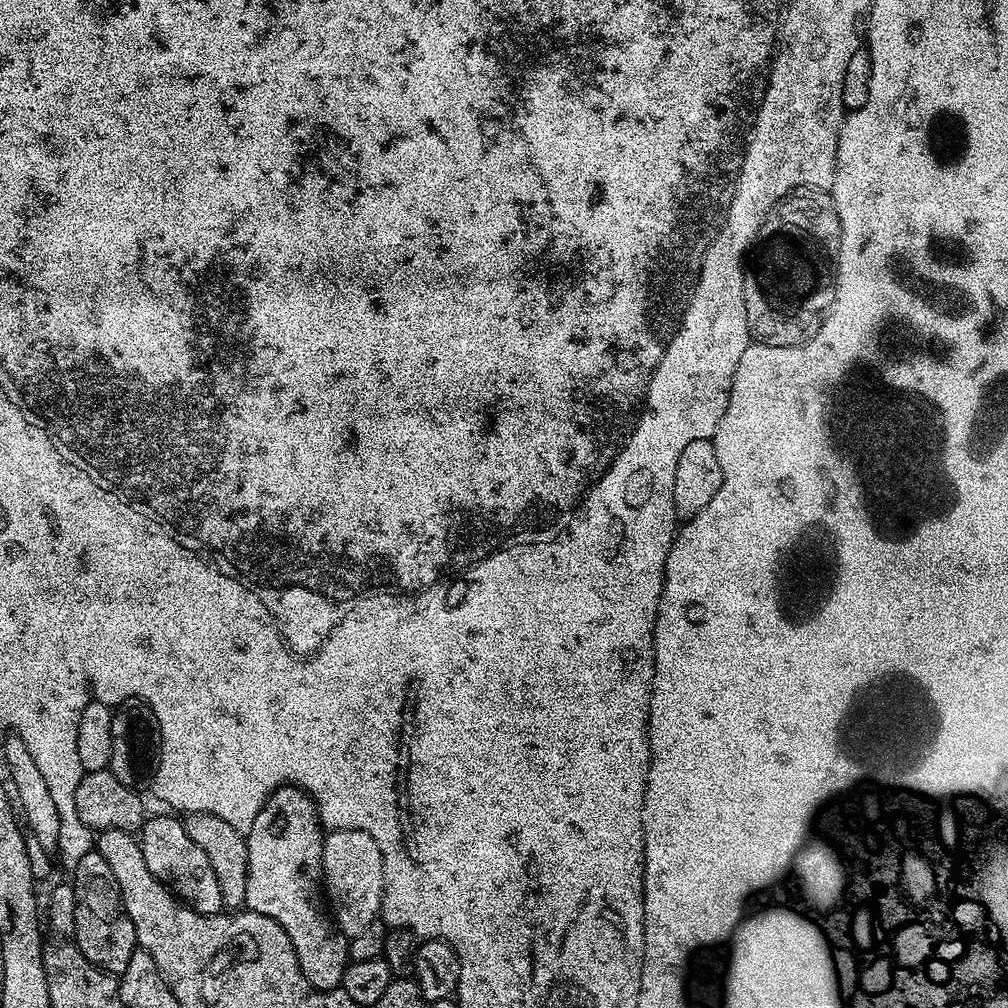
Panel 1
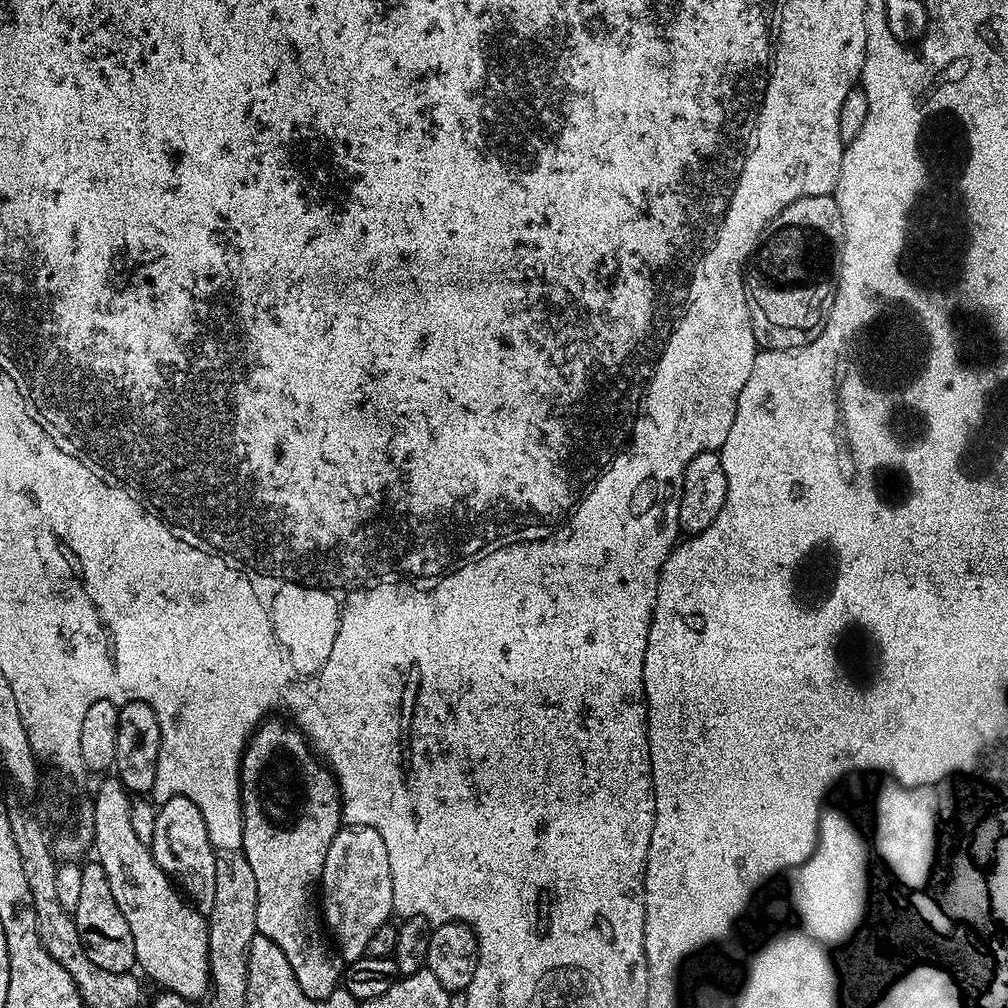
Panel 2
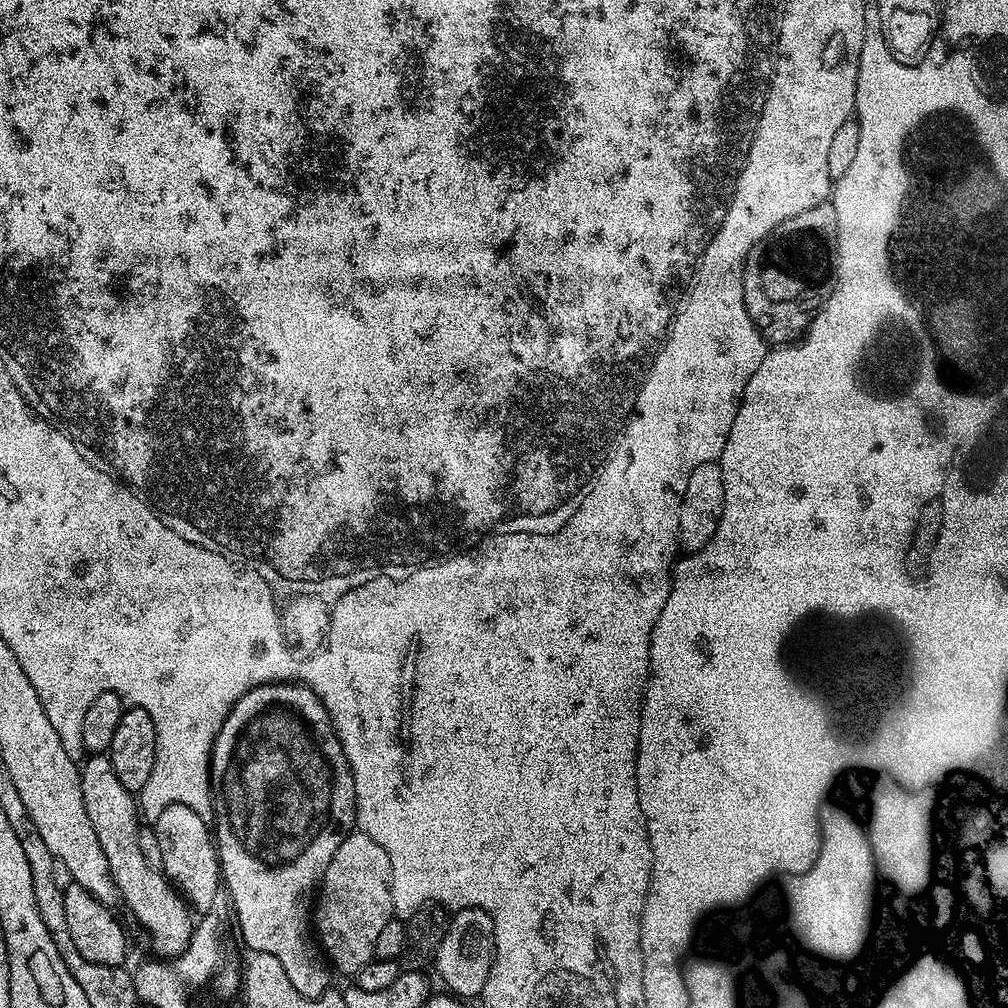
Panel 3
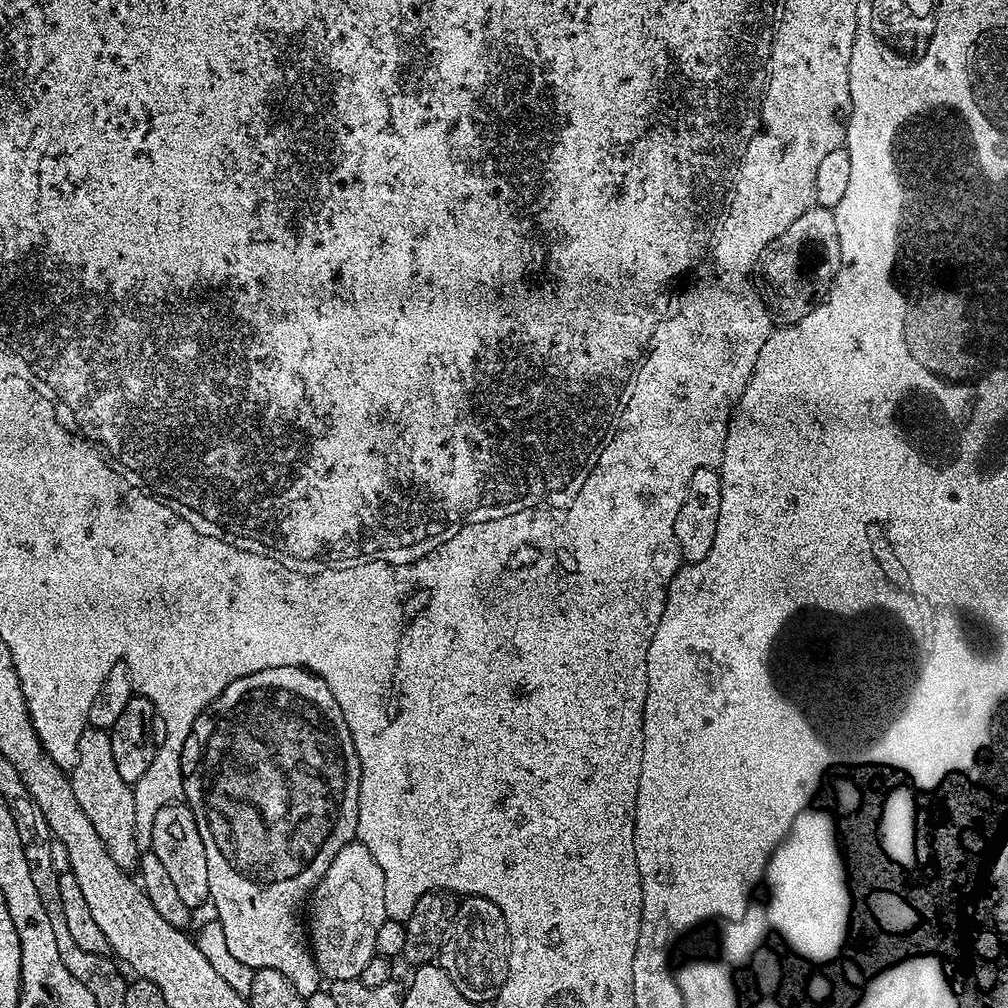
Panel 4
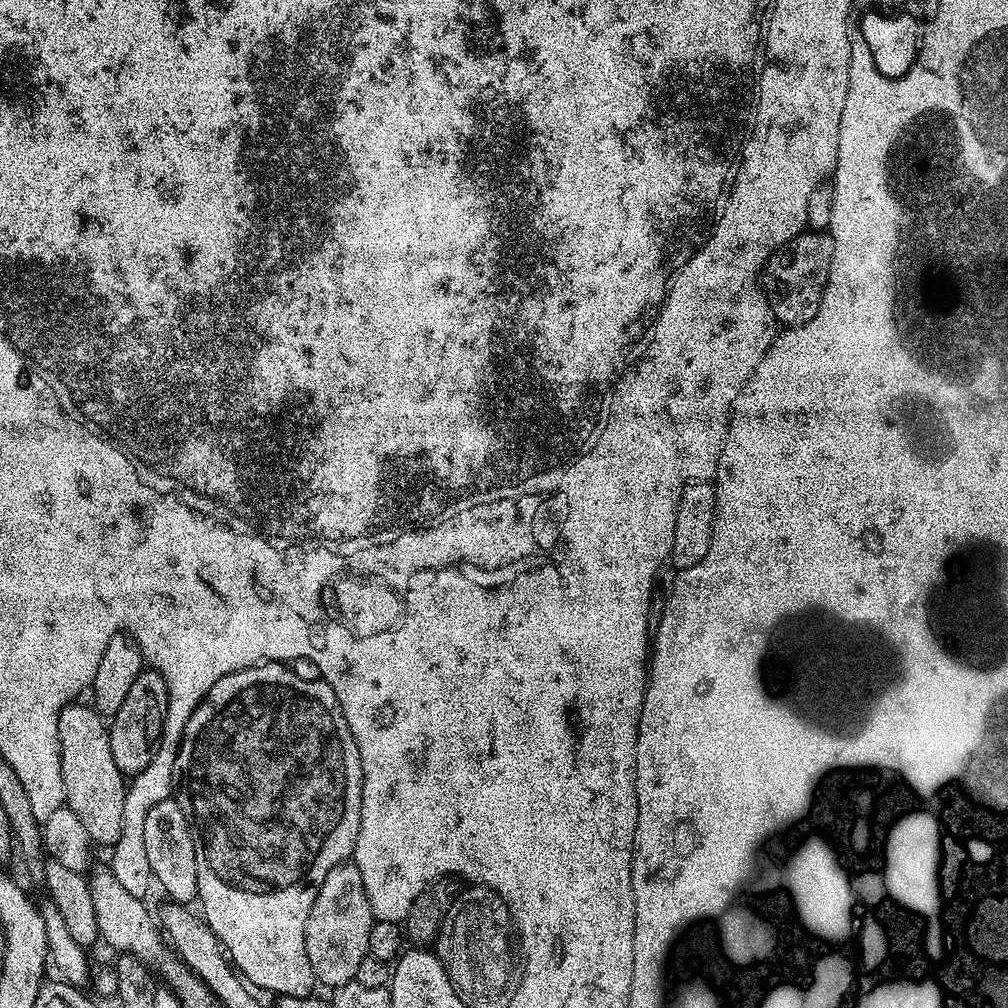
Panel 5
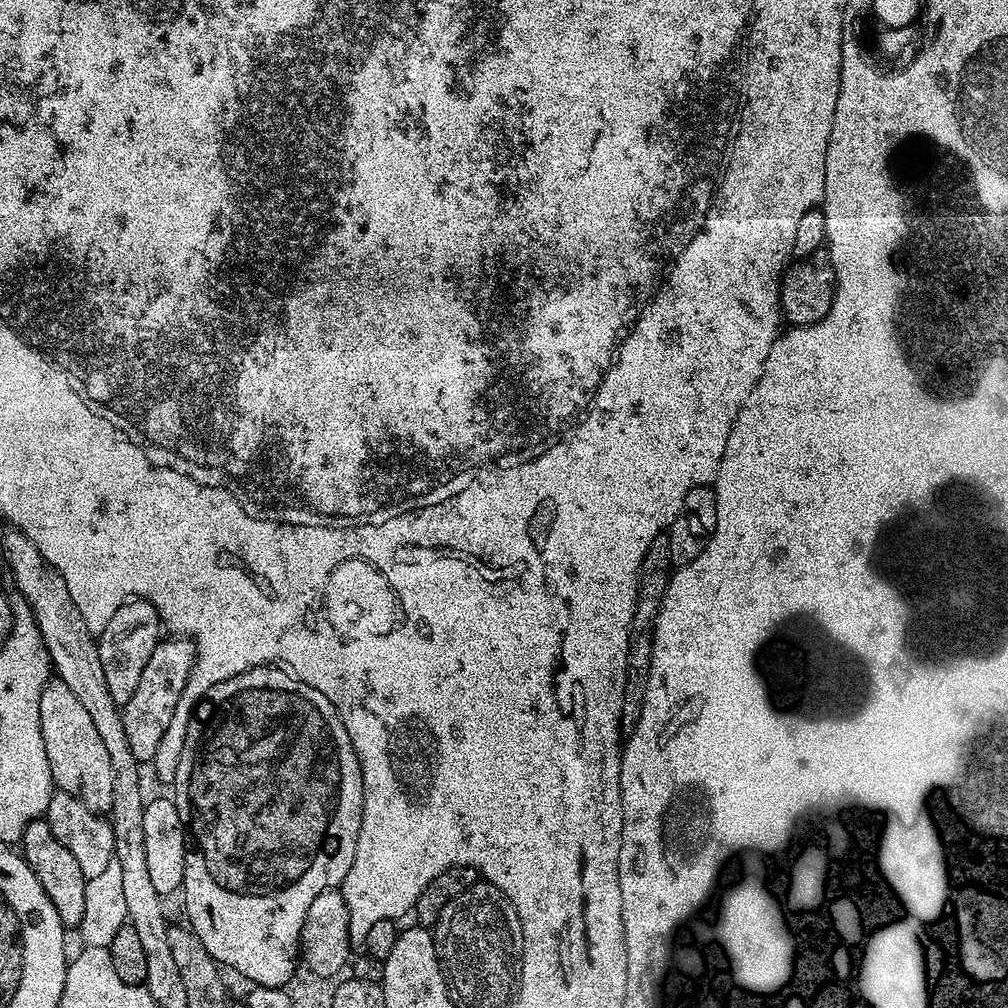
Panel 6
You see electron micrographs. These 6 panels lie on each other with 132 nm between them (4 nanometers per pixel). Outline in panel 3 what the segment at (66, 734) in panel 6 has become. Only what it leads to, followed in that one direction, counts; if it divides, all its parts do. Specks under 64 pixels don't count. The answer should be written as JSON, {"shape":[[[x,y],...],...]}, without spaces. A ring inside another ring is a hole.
{"shape":[[[92,754],[83,761],[82,802],[86,802],[86,814],[94,834],[98,834],[98,846],[110,862],[110,874],[114,878],[117,897],[132,911],[132,916],[148,931],[148,940],[160,958],[179,958],[190,942],[194,916],[183,896],[161,869],[150,866],[142,854],[140,845],[141,817],[138,815],[138,800],[114,774],[114,766],[106,754]]]}

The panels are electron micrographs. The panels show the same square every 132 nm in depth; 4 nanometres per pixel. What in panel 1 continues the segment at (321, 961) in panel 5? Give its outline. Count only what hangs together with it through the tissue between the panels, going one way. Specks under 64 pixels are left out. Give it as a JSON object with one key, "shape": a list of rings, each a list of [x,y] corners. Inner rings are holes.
{"shape":[[[362,830],[328,832],[322,846],[322,870],[324,871],[326,904],[343,936],[349,938],[357,936],[362,934],[362,930],[366,930],[366,926],[377,923],[381,915],[380,907],[384,901],[384,859],[382,850],[378,850],[378,842],[374,842],[370,834]]]}

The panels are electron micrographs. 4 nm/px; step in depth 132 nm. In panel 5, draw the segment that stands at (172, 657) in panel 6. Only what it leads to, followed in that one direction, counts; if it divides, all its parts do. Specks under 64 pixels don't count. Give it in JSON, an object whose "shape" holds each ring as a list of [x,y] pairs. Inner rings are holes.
{"shape":[[[151,670],[140,672],[130,685],[122,706],[118,706],[108,724],[110,754],[114,754],[114,762],[125,778],[137,776],[146,770],[146,766],[150,766],[150,762],[154,762],[154,754],[160,749],[160,739],[164,733],[167,709],[168,691],[162,674]]]}

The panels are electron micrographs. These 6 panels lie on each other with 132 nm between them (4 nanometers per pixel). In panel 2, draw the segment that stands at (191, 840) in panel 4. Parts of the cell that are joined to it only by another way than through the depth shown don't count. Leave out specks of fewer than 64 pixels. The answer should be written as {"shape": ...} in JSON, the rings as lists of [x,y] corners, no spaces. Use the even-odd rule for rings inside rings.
{"shape":[[[175,796],[163,801],[156,808],[154,838],[150,847],[158,866],[167,874],[173,885],[191,901],[196,911],[201,914],[209,912],[214,906],[217,851],[210,842],[202,810],[198,810],[198,806],[190,802],[190,798]]]}

